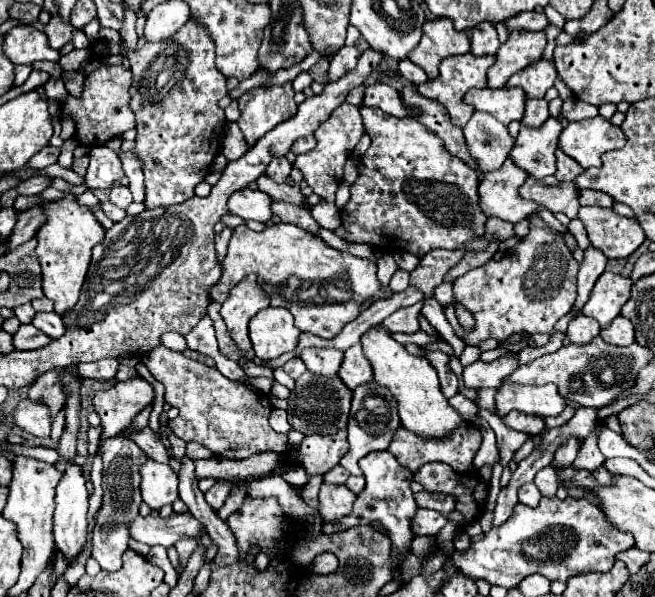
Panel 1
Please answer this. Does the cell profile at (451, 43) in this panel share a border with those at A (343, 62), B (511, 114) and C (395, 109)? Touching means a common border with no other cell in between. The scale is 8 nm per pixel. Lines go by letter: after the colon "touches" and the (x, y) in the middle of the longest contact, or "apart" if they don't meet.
A: apart
B: apart
C: apart

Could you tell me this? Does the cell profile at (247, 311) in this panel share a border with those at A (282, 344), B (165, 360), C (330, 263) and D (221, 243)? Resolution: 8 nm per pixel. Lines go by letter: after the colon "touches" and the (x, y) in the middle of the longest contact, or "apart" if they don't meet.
A: touches (248, 326)
B: apart
C: touches (256, 284)
D: apart

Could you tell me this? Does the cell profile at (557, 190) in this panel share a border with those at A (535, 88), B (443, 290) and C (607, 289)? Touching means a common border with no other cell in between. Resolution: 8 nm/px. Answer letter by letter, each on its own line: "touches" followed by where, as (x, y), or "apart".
A: apart
B: apart
C: apart

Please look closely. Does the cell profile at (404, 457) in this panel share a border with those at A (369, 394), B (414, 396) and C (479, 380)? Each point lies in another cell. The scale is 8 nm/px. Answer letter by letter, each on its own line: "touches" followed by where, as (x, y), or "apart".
A: touches (392, 437)
B: touches (425, 436)
C: apart

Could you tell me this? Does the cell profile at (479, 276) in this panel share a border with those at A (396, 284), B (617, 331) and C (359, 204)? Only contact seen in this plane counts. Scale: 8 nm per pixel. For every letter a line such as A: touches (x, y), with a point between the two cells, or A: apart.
A: apart
B: apart
C: apart

